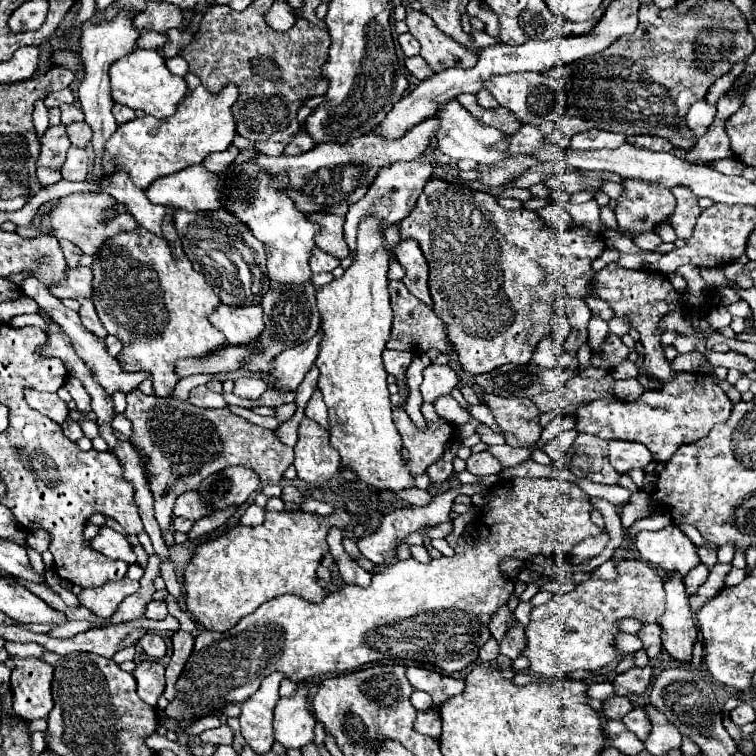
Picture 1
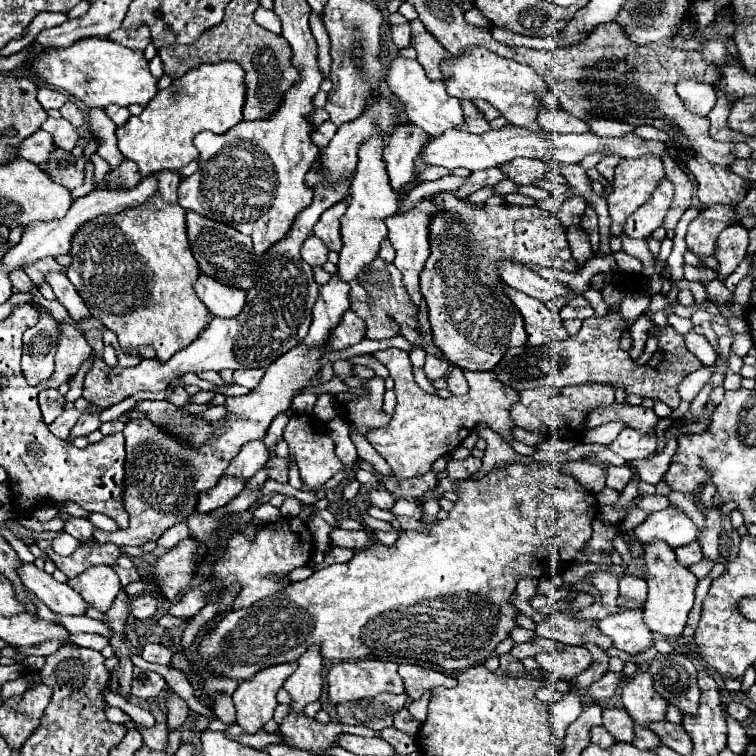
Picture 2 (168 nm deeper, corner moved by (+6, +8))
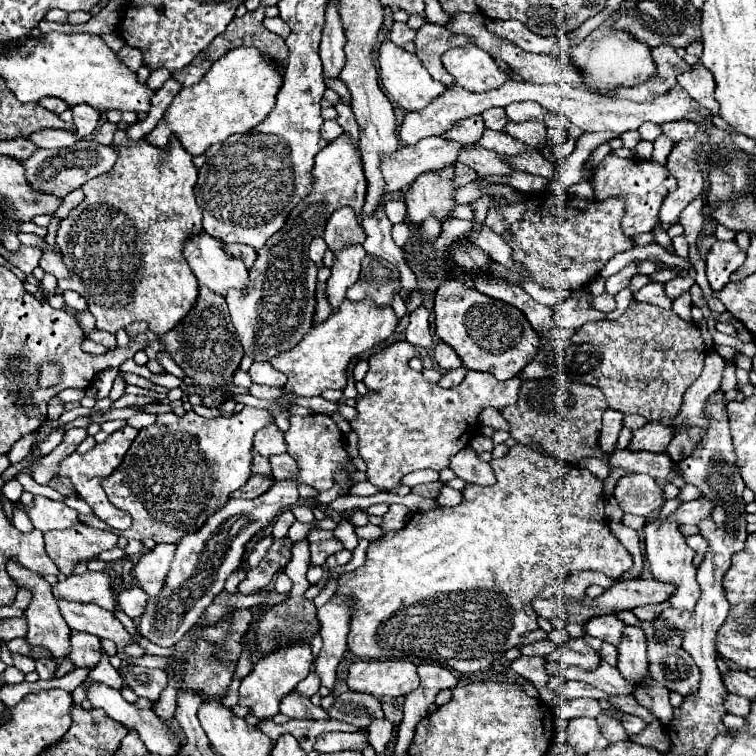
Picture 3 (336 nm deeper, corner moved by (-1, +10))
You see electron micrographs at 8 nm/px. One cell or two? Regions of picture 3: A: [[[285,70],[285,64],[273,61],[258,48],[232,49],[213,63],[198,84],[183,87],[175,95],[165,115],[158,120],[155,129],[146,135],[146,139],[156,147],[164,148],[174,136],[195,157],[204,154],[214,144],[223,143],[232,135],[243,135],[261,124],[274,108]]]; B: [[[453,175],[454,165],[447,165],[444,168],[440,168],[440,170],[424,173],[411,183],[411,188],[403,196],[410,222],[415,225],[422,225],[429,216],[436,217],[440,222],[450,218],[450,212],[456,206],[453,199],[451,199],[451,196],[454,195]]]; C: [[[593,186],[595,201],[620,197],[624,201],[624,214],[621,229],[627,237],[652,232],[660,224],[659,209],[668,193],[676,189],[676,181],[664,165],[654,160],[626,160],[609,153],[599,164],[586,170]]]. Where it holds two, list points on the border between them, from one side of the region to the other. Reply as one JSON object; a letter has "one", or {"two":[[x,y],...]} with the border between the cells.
{"A":"one","B":"one","C":"one"}

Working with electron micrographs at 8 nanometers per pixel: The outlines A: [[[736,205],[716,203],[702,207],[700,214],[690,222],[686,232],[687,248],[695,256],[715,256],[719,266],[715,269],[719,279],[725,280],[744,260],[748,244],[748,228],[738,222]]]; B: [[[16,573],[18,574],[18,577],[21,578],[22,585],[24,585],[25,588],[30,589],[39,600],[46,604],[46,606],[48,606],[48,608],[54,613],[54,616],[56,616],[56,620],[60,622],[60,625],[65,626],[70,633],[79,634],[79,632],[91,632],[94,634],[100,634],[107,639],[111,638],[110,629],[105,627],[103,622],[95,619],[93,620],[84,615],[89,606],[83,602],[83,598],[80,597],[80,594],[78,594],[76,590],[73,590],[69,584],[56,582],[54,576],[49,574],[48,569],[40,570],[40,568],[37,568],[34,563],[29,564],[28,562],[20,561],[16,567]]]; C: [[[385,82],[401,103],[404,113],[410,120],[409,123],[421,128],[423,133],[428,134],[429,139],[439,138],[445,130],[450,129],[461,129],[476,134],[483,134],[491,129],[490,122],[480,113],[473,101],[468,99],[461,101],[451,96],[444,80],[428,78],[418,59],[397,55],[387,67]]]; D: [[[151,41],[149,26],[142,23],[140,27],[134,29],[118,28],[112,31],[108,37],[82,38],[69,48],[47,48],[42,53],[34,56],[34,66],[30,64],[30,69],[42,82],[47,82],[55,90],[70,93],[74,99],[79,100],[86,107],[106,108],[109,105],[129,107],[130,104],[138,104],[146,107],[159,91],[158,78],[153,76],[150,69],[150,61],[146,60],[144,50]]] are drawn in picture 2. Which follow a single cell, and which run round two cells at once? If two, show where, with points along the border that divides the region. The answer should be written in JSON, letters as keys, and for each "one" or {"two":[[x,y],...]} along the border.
{"A":{"two":[[737,222],[729,225],[718,235],[718,248],[715,255]]},"B":{"two":[[54,613],[69,614],[83,615]]},"C":{"two":[[461,101],[460,107],[464,120],[461,128]]},"D":{"two":[[107,37],[132,49],[143,50]]}}

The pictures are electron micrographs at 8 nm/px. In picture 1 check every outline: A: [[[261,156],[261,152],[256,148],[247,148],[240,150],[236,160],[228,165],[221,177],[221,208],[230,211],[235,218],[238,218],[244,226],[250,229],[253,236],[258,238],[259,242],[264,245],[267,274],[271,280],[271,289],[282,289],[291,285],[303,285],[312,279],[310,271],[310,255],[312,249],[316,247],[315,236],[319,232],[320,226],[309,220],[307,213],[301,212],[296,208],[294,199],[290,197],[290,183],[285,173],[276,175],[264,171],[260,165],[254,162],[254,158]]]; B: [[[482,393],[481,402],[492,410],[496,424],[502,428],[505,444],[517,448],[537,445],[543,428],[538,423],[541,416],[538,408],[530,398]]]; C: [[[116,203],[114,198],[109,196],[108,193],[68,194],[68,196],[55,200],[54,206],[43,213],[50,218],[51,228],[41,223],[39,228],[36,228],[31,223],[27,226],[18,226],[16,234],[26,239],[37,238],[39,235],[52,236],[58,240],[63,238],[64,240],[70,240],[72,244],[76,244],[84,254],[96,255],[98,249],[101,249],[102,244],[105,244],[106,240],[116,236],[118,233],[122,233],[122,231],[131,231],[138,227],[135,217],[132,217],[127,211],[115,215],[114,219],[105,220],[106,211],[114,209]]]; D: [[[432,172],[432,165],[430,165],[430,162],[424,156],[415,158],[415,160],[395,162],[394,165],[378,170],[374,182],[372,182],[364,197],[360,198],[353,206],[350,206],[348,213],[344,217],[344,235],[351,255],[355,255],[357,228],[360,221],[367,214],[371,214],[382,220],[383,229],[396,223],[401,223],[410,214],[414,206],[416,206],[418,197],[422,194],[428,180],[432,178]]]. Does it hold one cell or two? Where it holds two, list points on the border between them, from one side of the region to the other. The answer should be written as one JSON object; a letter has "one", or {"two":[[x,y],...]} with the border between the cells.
{"A":"one","B":"one","C":"one","D":"one"}

